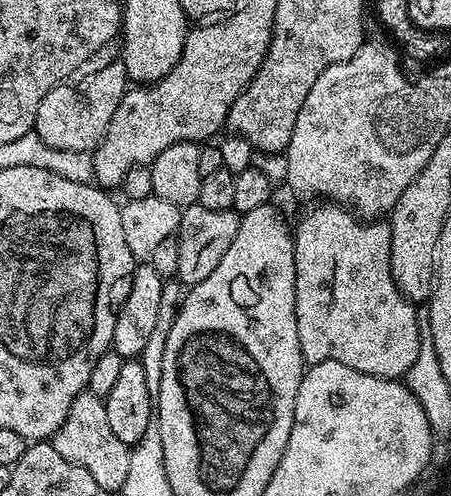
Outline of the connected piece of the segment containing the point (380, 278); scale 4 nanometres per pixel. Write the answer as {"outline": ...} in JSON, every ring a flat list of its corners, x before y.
{"outline":[[321,202,293,232,295,254,295,322,299,330,301,359,312,366,319,362,343,362,351,370,375,374,375,378,395,380,404,377,419,354,419,322,414,301,397,289,391,274,391,230,381,218,363,222,348,207]]}

